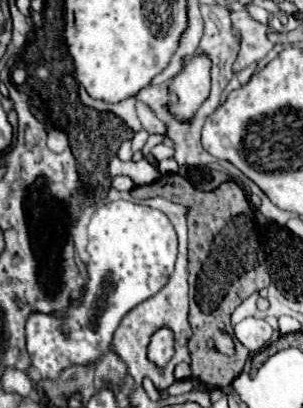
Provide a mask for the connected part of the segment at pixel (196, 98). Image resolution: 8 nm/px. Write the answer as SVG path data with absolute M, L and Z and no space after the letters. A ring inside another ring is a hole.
M195 53L183 59L181 71L171 79L169 93L177 95L177 103L169 103L167 111L177 121L191 121L211 91L211 59Z

